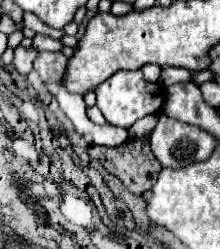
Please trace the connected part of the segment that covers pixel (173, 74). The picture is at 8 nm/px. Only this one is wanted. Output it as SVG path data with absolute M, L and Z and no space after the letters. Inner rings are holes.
M164 68L158 82L162 82L164 86L172 86L178 82L192 82L192 72L184 68Z

